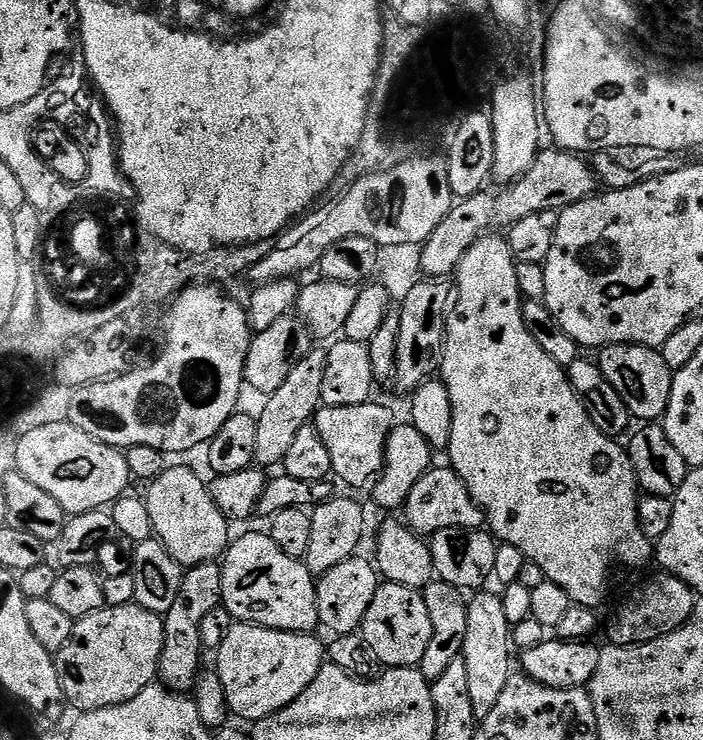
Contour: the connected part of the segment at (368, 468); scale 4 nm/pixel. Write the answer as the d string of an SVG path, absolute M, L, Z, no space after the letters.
M369 402L358 406L320 407L314 417L318 438L330 453L332 476L352 488L371 485L384 470L384 451L394 427L392 412L384 404Z

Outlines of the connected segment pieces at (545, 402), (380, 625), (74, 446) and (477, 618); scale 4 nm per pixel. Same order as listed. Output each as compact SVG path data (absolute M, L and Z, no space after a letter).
M489 234L480 237L474 242L474 246L470 246L470 250L466 250L462 262L455 270L454 303L451 305L448 323L444 329L444 357L440 359L438 373L439 379L444 381L450 394L452 411L450 442L446 449L447 463L456 471L458 478L462 478L466 490L470 490L470 498L474 498L474 502L484 512L487 531L491 532L499 543L522 550L525 561L538 566L544 579L562 586L562 590L566 590L573 604L599 609L600 603L611 594L619 576L624 576L627 572L642 567L647 560L653 559L653 541L648 540L646 534L642 534L642 526L638 526L638 502L642 492L637 485L634 466L630 462L625 445L611 436L602 434L602 430L598 430L598 426L590 422L590 414L586 414L574 386L568 380L566 369L558 366L558 362L554 362L554 358L550 358L550 354L546 354L542 346L538 346L538 341L531 336L530 330L526 330L524 300L518 290L516 265L507 239L500 234Z
M381 583L374 594L374 602L370 602L370 610L366 610L366 618L362 625L364 641L384 668L415 668L422 662L422 654L426 654L426 646L430 646L430 610L426 610L423 591L410 586Z
M69 421L51 423L50 426L41 426L22 438L17 450L17 469L34 486L46 490L50 498L58 501L58 506L66 514L81 516L87 512L99 512L116 503L121 496L129 491L130 477L128 475L128 463L124 452L119 448L112 448L109 444L98 442L98 438L90 438L86 430L78 430Z
M480 590L468 600L466 614L466 642L462 653L466 662L466 675L470 685L470 702L474 702L477 721L484 720L498 703L506 682L514 675L512 668L513 645L510 643L510 626L506 622L499 595L494 591Z

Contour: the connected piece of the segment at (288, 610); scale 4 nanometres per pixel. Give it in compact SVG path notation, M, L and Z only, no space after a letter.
M263 531L248 532L229 543L223 557L222 586L220 598L224 607L233 621L242 624L257 624L270 630L282 630L283 632L315 633L321 627L318 618L318 598L316 597L317 577L304 565L303 560L290 558L290 554L282 554L278 546Z

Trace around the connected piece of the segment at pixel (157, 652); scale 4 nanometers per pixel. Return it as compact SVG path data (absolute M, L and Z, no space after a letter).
M126 602L122 606L108 604L94 610L94 614L86 614L73 623L70 642L66 642L66 646L62 646L62 650L54 656L65 701L69 705L73 704L80 712L93 712L130 702L157 679L163 645L163 615L146 610L138 603Z

